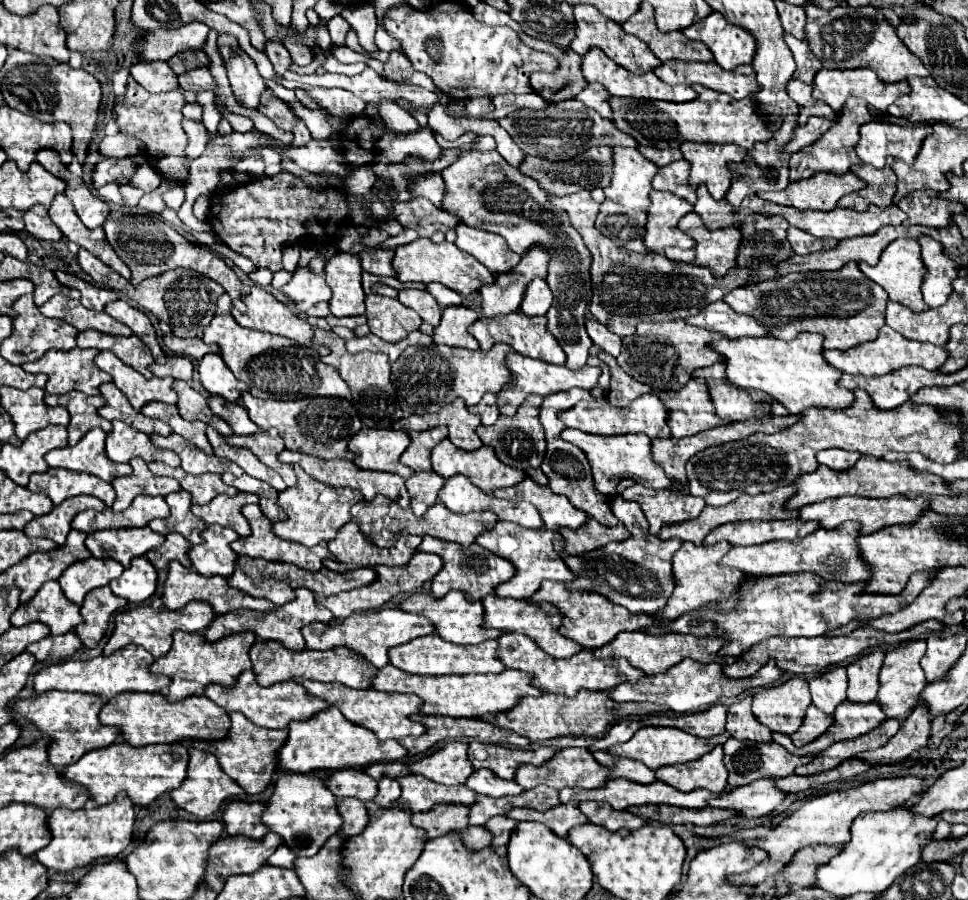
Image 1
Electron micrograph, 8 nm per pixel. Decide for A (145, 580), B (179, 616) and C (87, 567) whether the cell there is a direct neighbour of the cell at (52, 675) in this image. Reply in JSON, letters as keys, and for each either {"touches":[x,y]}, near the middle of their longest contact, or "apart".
{"A":"apart","B":{"touches":[135,644]},"C":"apart"}

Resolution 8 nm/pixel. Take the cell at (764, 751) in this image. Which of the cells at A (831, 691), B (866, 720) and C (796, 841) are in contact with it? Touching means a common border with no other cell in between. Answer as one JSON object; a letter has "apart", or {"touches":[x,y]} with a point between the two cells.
{"A":"apart","B":{"touches":[796,754]},"C":"apart"}

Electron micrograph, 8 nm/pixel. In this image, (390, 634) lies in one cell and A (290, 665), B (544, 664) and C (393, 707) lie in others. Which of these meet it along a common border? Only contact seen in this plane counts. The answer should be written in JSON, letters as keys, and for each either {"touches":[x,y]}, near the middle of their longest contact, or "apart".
{"A":{"touches":[348,649]},"B":"apart","C":"apart"}

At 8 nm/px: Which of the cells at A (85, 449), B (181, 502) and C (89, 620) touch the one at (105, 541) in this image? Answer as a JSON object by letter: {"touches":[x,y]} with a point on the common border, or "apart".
{"A":"apart","B":{"touches":[156,531]},"C":"apart"}

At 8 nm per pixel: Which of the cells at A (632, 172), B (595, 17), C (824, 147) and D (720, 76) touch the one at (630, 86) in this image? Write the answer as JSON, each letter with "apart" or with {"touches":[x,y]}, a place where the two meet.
{"A":"apart","B":{"touches":[616,62]},"C":"apart","D":{"touches":[669,83]}}

